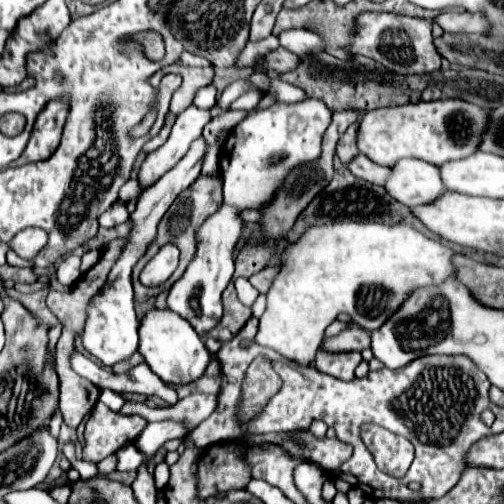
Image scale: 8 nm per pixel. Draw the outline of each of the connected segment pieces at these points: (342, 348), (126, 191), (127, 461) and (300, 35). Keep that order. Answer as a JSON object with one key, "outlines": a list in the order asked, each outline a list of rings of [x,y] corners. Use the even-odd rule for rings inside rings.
{"outlines":[[[[351,325],[343,329],[339,335],[325,339],[325,351],[329,353],[347,353],[347,351],[363,351],[371,343],[369,331],[359,325]]],[[[129,179],[123,187],[121,187],[121,191],[119,191],[119,199],[125,203],[125,201],[129,201],[129,199],[133,199],[133,197],[137,197],[139,195],[139,183],[137,183],[137,179]]],[[[132,443],[121,447],[115,455],[117,455],[117,467],[115,467],[117,471],[135,471],[143,463],[143,455]]],[[[285,29],[283,33],[277,35],[277,39],[283,49],[289,49],[295,55],[305,55],[325,49],[321,37],[307,29]]]]}

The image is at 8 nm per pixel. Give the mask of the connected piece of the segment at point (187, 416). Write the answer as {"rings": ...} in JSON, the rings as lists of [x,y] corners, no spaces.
{"rings":[[[189,395],[185,399],[179,399],[179,403],[175,407],[149,407],[145,403],[125,403],[125,407],[121,409],[121,413],[125,415],[143,415],[143,419],[147,421],[163,421],[163,419],[173,419],[173,421],[181,421],[185,419],[185,437],[205,419],[209,417],[209,413],[213,413],[213,409],[217,407],[217,397],[215,395]]]}

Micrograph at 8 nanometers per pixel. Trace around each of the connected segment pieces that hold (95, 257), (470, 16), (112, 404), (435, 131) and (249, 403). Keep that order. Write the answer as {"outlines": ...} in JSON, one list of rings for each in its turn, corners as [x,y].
{"outlines":[[[[102,247],[91,249],[87,252],[87,254],[84,254],[82,257],[82,263],[81,263],[81,274],[84,274],[85,271],[88,271],[97,261],[99,260],[99,257],[101,256]]],[[[441,13],[435,21],[449,33],[487,33],[491,29],[489,21],[481,13]]],[[[101,389],[101,395],[99,395],[99,401],[103,401],[111,411],[119,412],[121,407],[123,407],[126,400],[119,395],[119,393],[115,393],[115,391],[111,391],[111,389]]],[[[439,99],[439,101],[421,101],[409,105],[391,105],[373,111],[365,111],[357,129],[357,147],[371,161],[391,167],[403,157],[423,159],[431,165],[443,165],[445,161],[455,161],[469,157],[477,151],[481,133],[487,127],[487,111],[467,101],[457,99]]],[[[257,357],[243,379],[241,387],[241,403],[237,407],[237,419],[241,423],[249,423],[261,409],[269,403],[269,399],[281,389],[283,381],[273,371],[273,365],[267,357]]]]}

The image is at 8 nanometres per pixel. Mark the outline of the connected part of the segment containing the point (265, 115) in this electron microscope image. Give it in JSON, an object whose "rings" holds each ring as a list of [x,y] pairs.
{"rings":[[[319,99],[301,103],[275,103],[267,109],[253,109],[235,125],[219,153],[223,173],[223,205],[209,215],[197,229],[197,249],[189,269],[173,283],[167,295],[167,307],[191,323],[203,337],[221,319],[221,293],[233,275],[233,251],[243,231],[243,211],[259,211],[269,205],[283,187],[285,177],[299,165],[321,157],[321,139],[331,123],[333,111]]]}

